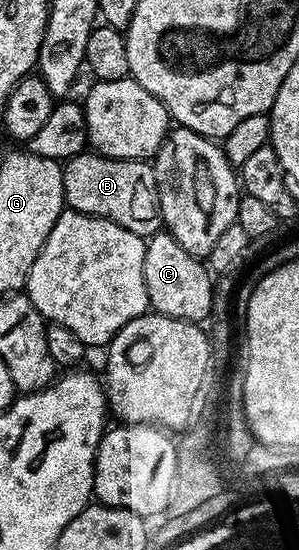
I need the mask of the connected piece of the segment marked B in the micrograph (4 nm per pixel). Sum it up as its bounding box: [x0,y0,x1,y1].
[63,153,161,237]

